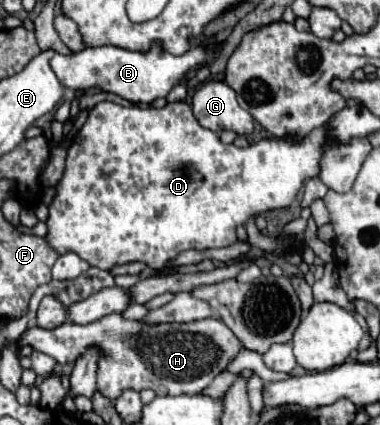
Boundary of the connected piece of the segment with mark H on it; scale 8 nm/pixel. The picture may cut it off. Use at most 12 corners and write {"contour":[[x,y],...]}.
{"contour":[[214,317],[28,327],[62,365],[92,345],[98,391],[198,395],[242,347]]}

